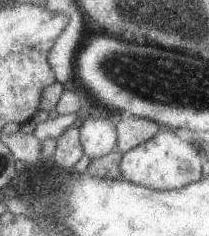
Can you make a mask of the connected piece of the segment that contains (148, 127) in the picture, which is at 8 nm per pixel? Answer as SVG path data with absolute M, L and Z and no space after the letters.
M133 115L119 119L117 124L120 133L119 150L124 154L157 137L165 129L159 122Z

